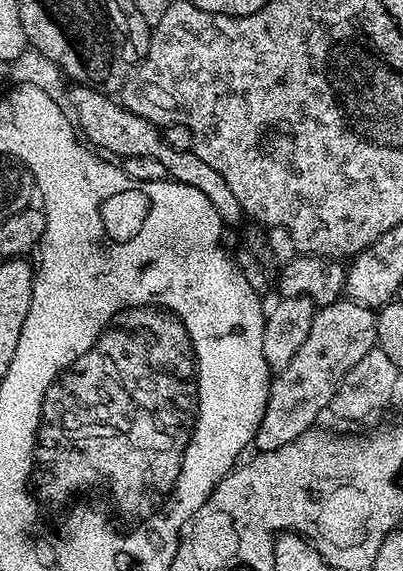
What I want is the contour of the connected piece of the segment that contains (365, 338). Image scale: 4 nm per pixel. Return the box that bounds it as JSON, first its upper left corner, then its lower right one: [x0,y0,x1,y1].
[253,298,375,452]

